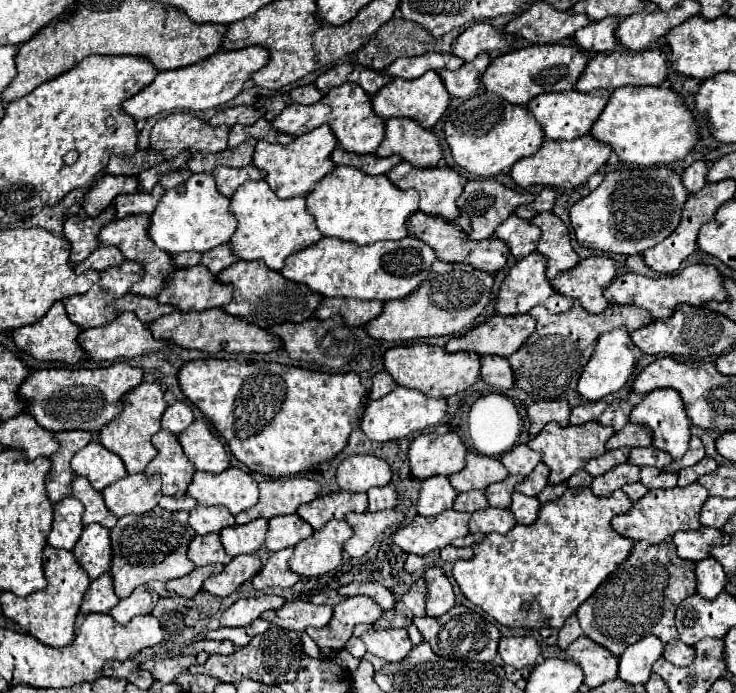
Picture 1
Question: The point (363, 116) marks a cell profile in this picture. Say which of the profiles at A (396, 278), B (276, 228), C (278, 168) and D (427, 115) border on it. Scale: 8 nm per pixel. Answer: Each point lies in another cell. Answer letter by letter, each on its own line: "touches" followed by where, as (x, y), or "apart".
A: apart
B: apart
C: touches (318, 127)
D: touches (373, 110)

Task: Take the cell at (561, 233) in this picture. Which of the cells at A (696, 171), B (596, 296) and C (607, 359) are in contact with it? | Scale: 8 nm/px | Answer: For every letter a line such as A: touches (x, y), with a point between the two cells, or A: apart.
A: apart
B: touches (566, 270)
C: apart

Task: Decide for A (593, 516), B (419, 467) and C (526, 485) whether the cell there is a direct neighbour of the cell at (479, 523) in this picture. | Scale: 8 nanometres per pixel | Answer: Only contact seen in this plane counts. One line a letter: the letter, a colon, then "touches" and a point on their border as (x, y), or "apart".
A: touches (502, 533)
B: apart
C: apart

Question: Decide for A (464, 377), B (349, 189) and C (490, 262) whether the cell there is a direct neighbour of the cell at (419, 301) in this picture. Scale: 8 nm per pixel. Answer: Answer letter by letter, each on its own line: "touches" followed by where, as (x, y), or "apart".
A: touches (411, 341)
B: apart
C: touches (465, 263)

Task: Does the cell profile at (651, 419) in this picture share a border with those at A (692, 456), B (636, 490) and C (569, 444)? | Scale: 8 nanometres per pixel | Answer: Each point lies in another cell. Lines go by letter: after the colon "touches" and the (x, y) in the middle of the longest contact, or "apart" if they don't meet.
A: touches (685, 450)
B: apart
C: apart

